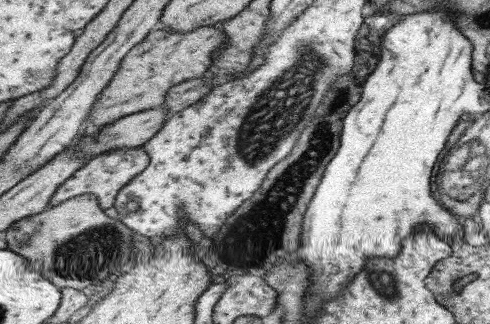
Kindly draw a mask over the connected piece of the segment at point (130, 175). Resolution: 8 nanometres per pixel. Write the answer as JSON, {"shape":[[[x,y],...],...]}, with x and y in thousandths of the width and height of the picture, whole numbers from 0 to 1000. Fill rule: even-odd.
{"shape":[[[296,454],[243,457],[206,472],[173,506],[169,519],[153,528],[137,562],[129,562],[116,580],[108,599],[108,617],[100,623],[100,636],[124,630],[167,599],[190,596],[198,602],[206,639],[218,648],[218,642],[235,636],[239,605],[243,605],[247,586],[263,571],[263,562],[276,556],[284,537],[296,531],[304,506],[308,506],[308,478],[300,472]]]}

